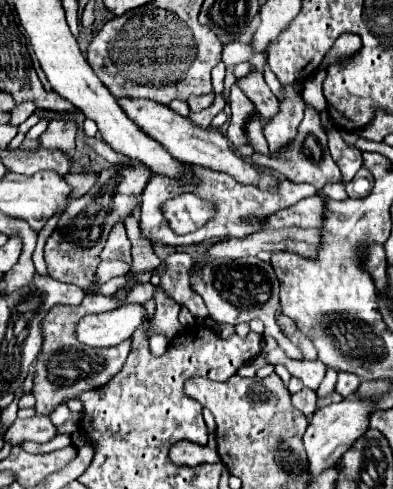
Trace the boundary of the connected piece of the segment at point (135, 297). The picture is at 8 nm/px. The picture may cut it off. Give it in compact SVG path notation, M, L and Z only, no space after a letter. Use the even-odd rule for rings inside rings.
M148 282L148 284L136 284L128 293L125 304L128 303L140 303L146 302L154 298L154 286Z

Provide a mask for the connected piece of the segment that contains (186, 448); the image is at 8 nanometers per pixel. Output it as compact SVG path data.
M180 442L176 448L172 448L170 458L174 464L188 464L188 466L196 466L204 462L220 462L216 450L192 442Z

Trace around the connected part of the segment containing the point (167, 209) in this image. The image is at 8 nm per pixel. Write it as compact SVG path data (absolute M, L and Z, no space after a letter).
M180 194L164 206L164 216L172 224L172 230L180 234L194 232L212 218L212 206L204 204L196 194Z

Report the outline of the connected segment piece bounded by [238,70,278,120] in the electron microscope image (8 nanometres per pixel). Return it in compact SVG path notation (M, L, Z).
M252 70L248 76L238 80L240 90L254 102L256 110L264 120L270 120L278 112L278 98L272 94L268 84L264 82L262 72Z

